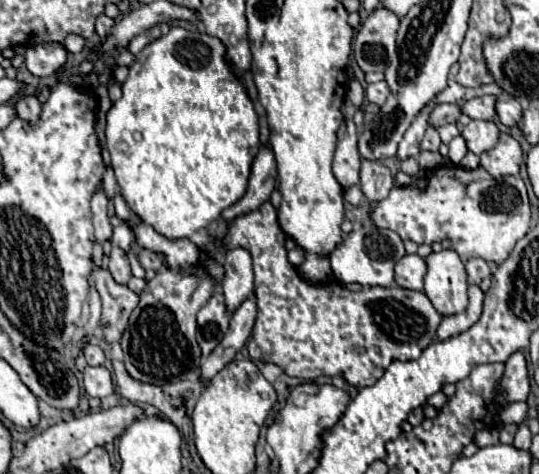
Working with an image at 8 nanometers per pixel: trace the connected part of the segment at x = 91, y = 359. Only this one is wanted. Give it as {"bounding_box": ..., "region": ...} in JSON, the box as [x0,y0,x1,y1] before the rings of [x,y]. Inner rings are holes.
{"bounding_box":[83,345,105,365],"region":[[[87,345],[83,349],[83,355],[85,355],[85,359],[87,359],[89,365],[103,365],[103,361],[105,361],[105,355],[103,355],[103,351],[101,351],[99,345]]]}

